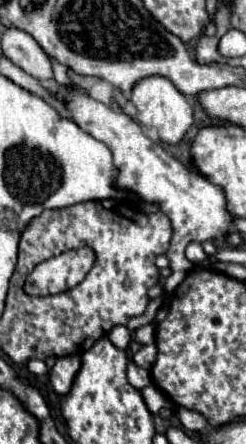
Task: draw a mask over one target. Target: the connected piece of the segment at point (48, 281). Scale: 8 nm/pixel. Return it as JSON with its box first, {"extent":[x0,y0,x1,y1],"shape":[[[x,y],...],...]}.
{"extent":[23,247,95,295],"shape":[[[89,247],[65,251],[55,259],[39,263],[27,277],[23,291],[27,295],[55,295],[79,285],[93,267],[95,253]]]}

